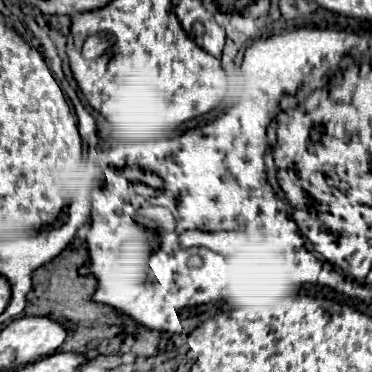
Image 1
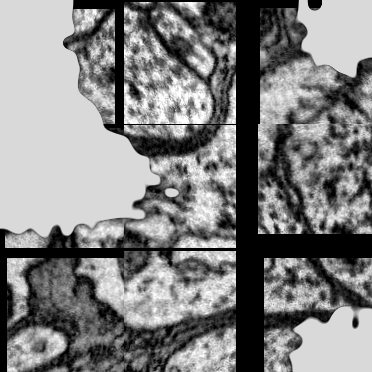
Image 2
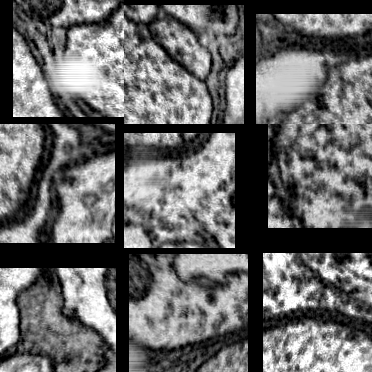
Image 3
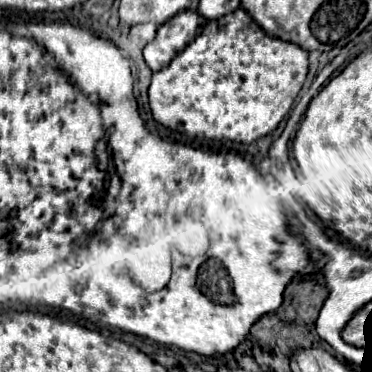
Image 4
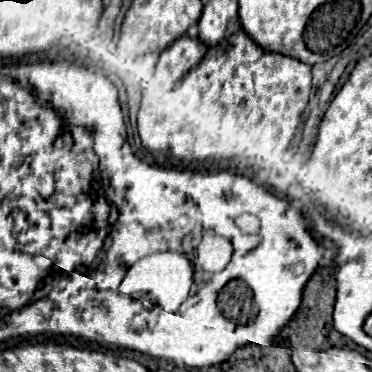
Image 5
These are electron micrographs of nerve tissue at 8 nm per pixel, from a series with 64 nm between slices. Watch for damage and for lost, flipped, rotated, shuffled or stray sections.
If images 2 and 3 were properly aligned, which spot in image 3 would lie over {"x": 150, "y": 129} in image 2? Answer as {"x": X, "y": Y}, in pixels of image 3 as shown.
{"x": 136, "y": 137}

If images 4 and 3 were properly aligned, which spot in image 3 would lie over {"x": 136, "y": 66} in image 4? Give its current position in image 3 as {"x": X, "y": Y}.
{"x": 217, "y": 75}

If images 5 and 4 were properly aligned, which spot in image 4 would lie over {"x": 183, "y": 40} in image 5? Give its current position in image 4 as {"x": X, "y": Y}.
{"x": 186, "y": 14}

